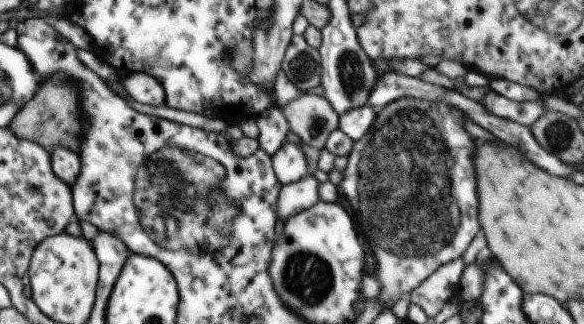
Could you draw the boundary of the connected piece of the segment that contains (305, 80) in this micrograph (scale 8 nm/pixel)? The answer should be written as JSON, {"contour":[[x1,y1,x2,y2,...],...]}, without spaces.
{"contour":[[294,35,285,51,281,70,299,91,307,92,320,85,320,54,302,36]]}

